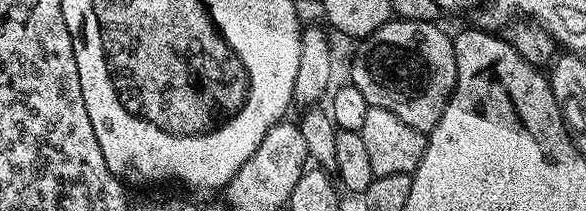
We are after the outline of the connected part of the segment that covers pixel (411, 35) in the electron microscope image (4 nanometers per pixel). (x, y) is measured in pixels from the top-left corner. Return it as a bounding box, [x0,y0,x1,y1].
[350,17,456,133]

